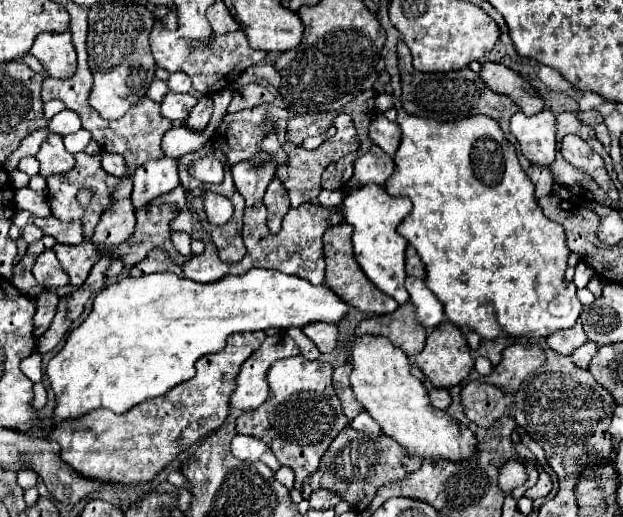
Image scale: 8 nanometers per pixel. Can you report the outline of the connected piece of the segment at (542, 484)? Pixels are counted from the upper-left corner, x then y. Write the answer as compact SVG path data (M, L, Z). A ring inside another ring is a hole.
M541 472L541 474L539 474L539 480L537 480L537 484L535 484L533 488L529 488L529 490L525 492L525 496L527 496L527 498L531 498L531 500L545 498L545 496L551 492L551 488L553 488L551 476L549 476L547 472Z

